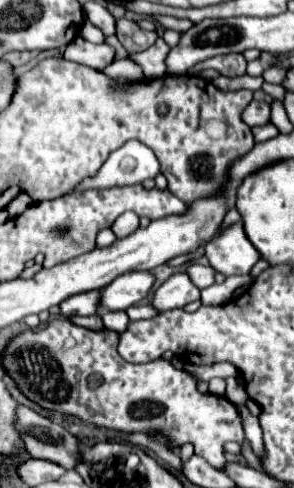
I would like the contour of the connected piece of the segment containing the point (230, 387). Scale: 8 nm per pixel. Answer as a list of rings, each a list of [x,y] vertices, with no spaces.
[[[226,378],[226,397],[237,406],[245,405],[249,396],[245,386],[238,384],[236,378]]]

